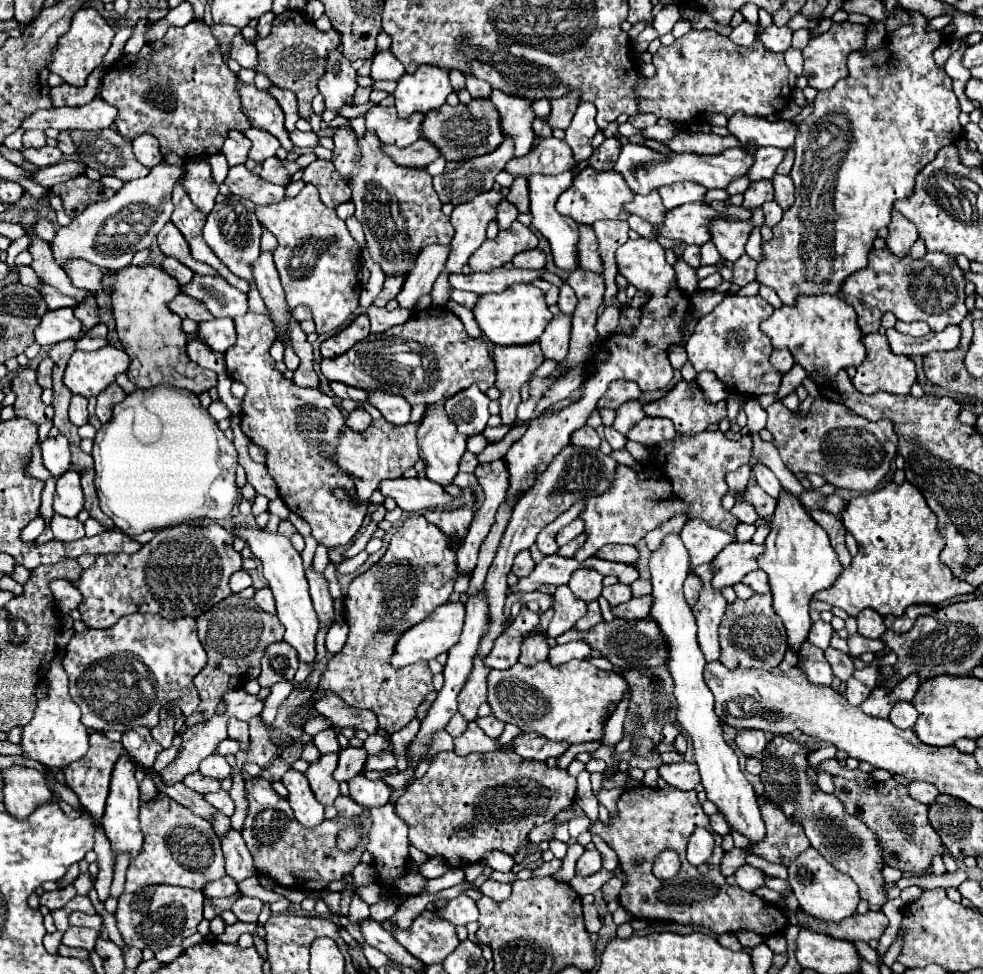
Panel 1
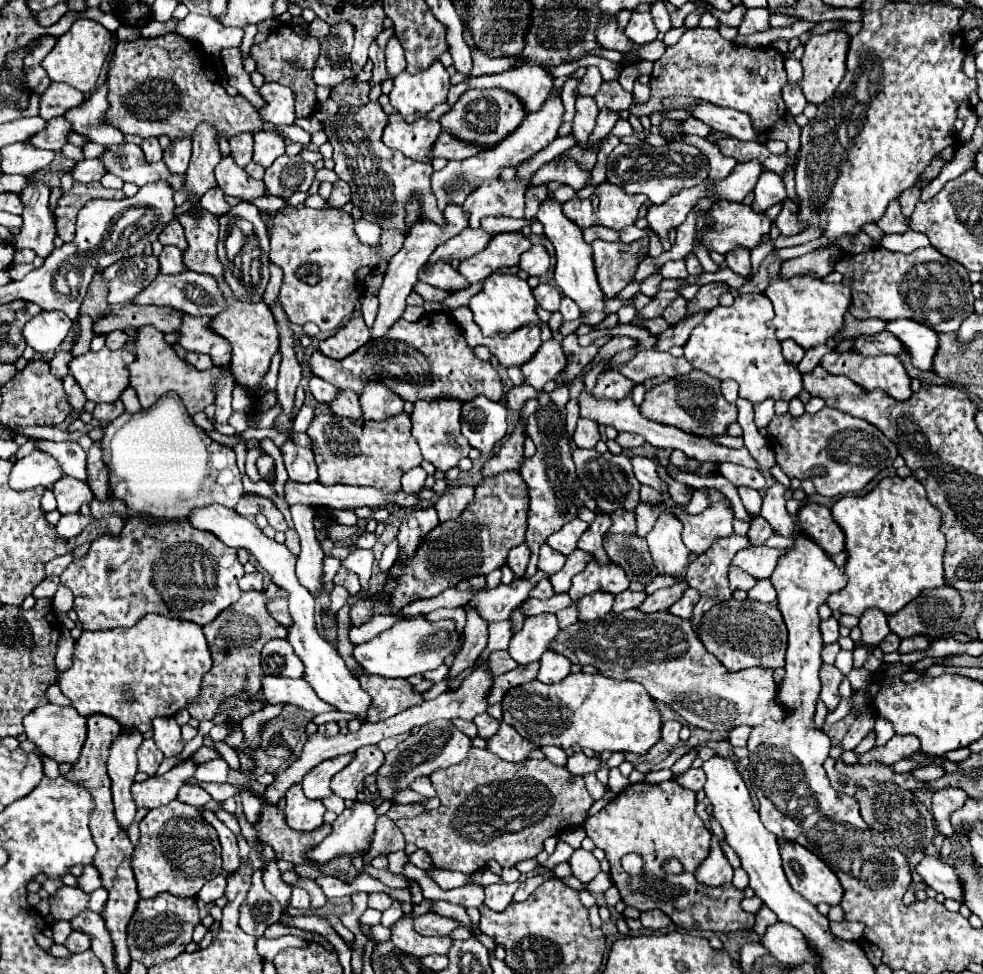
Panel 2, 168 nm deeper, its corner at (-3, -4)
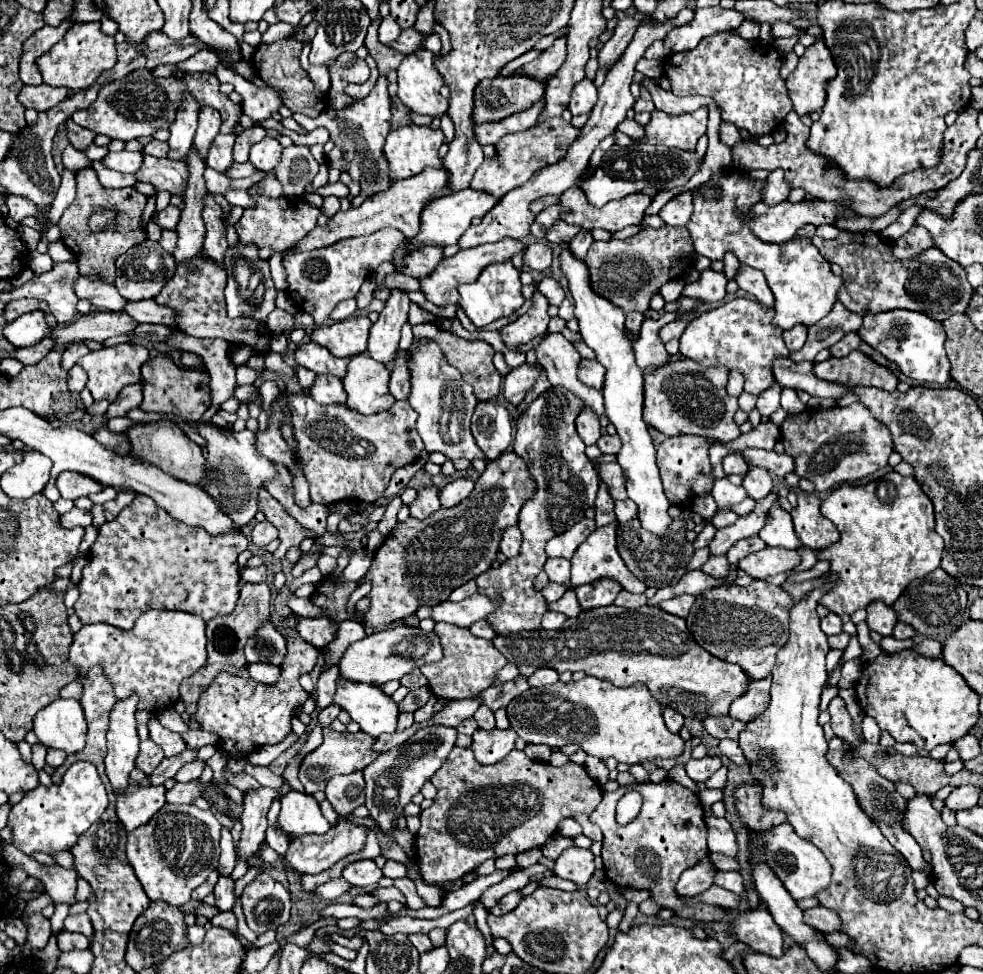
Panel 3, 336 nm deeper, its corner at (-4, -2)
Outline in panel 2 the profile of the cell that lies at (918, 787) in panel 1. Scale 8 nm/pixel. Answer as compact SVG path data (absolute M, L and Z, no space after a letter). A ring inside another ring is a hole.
M947 787L947 789L939 789L933 793L933 817L937 823L937 829L945 835L951 837L955 833L949 817L953 811L961 809L963 803L967 799L967 793L959 787Z

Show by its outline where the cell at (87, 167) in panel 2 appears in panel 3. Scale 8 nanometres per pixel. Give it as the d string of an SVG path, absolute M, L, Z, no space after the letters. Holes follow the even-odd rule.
M120 151L120 153L108 153L100 163L108 169L120 171L120 173L136 173L140 167L142 155L140 153L130 153L130 151Z

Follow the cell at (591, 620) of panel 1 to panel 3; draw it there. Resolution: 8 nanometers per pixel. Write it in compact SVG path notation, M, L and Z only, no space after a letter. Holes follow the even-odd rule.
M600 579L600 581L594 581L594 583L588 583L588 585L574 589L574 593L580 601L580 607L584 611L604 607L604 605L612 605L620 591L622 591L620 583L616 583L612 579Z

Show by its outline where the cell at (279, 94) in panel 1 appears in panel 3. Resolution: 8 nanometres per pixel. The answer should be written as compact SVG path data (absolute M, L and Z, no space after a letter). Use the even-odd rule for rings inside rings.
M218 63L216 77L220 83L232 83L234 89L242 95L242 111L252 121L264 121L270 119L274 113L280 111L284 105L284 93L276 87L256 87L252 81L246 81L232 69L226 69Z

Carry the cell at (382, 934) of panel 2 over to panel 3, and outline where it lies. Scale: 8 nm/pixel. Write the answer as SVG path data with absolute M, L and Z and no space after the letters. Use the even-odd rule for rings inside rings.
M335 918L320 919L312 925L302 928L298 933L289 937L284 937L281 941L279 941L279 950L282 950L287 943L294 943L299 947L306 948L312 942L318 929L330 925L336 926L336 923L337 919Z

